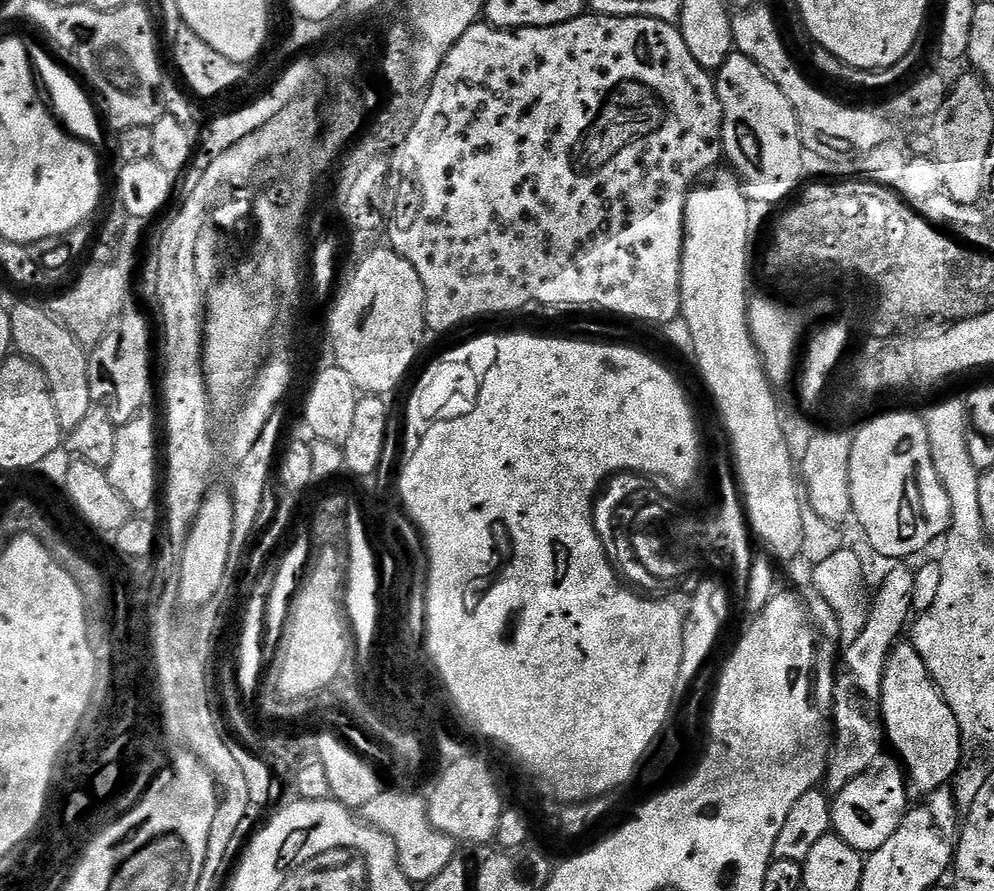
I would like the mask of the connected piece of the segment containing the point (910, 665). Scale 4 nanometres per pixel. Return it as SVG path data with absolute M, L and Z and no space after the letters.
M910 642L897 643L889 654L882 690L880 714L884 734L890 748L892 744L897 752L895 755L906 773L907 787L920 798L945 787L962 762L960 727L954 710L950 710L940 687L932 681L926 662L922 662L918 650Z

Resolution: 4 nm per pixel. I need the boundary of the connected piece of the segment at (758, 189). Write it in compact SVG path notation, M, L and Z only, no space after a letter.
M733 51L715 73L724 111L724 156L740 177L749 201L780 204L801 187L806 153L794 110L782 90L756 63Z

